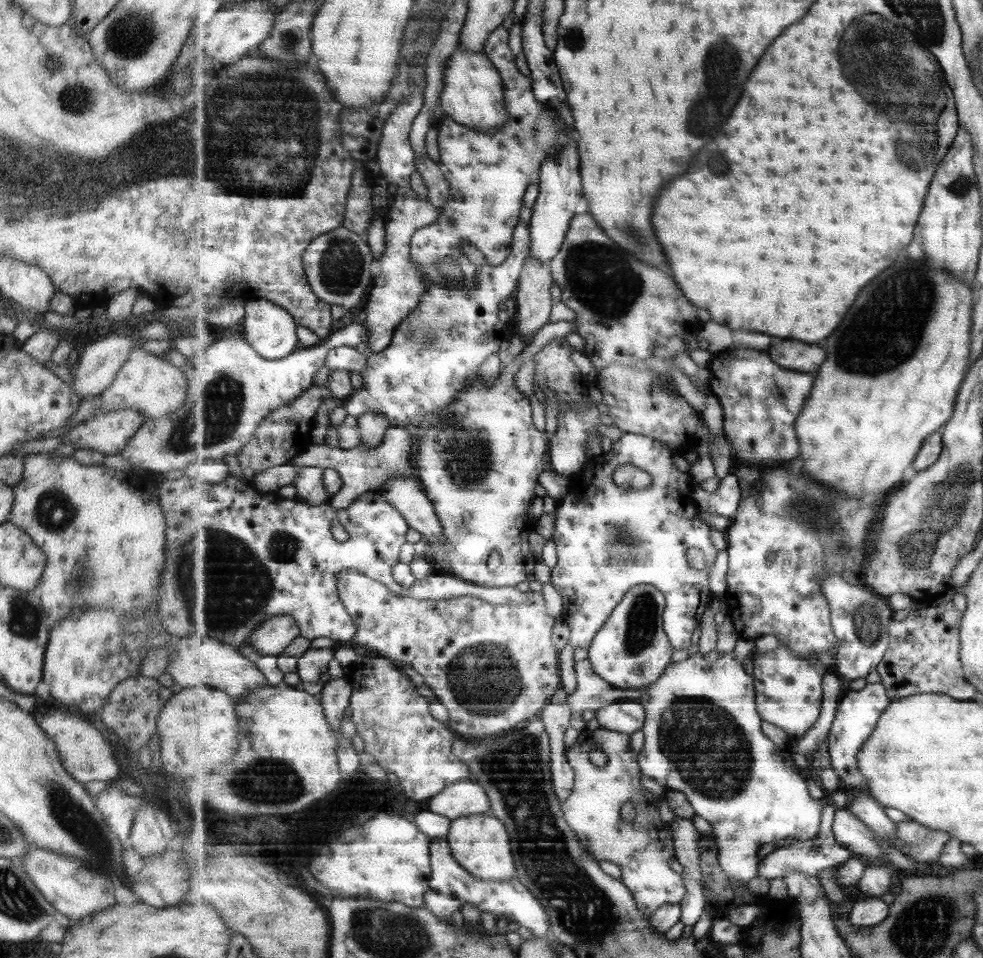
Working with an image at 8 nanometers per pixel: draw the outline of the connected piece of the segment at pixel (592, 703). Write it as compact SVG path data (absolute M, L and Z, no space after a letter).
M696 652L683 661L671 663L654 685L641 689L614 687L594 671L589 658L575 661L574 670L577 687L567 697L567 704L573 710L574 726L567 731L566 750L579 741L579 732L585 728L579 718L585 710L596 712L608 704L620 702L643 704L646 710L642 728L645 741L643 750L637 756L640 769L665 790L684 793L695 813L711 824L714 840L718 844L720 865L729 878L747 884L758 876L759 863L772 843L785 838L806 841L819 834L826 802L809 794L805 774L798 770L792 757L787 760L789 752L784 749L781 753L783 748L763 734L754 677L745 672L743 664L733 657L732 652L723 654L713 662L706 655Z

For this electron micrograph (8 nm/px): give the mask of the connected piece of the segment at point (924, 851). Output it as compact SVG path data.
M913 819L896 823L896 838L904 842L902 852L922 864L935 864L952 836L919 824Z

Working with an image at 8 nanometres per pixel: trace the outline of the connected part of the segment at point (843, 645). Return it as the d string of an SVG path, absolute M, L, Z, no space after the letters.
M826 572L824 582L824 590L827 590L826 597L830 602L832 625L838 638L832 671L850 681L867 678L871 672L878 669L887 650L890 649L889 631L894 621L894 612L889 608L887 597L875 590L863 588L863 582L858 585L853 584L839 572Z

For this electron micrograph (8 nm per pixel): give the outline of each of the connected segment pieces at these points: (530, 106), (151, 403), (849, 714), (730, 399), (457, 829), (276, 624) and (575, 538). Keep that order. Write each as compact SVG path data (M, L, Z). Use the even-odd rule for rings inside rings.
M503 26L495 30L495 33L490 35L483 52L502 74L510 121L495 133L479 133L455 122L451 117L441 117L436 142L440 153L440 167L446 173L450 184L449 200L444 208L441 208L442 213L438 222L418 230L412 238L412 258L415 262L425 266L434 264L437 268L439 264L442 266L462 264L460 269L465 275L464 281L470 290L474 289L478 282L473 265L466 260L467 246L474 246L483 253L486 262L490 265L497 266L505 262L512 251L515 227L520 223L519 214L523 210L523 196L525 196L523 192L527 192L529 184L539 185L541 165L546 160L546 156L555 154L567 146L565 130L561 128L557 118L548 115L548 108L545 108L535 96L533 77L524 76L517 68L516 57L510 47L510 30L505 30Z
M138 345L131 349L125 362L115 373L111 384L100 392L97 398L81 399L75 414L64 425L72 422L79 424L96 410L108 411L119 407L140 410L147 419L165 416L181 406L186 395L186 388L185 375L175 358L151 354L142 345Z
M882 682L867 683L861 690L849 690L842 698L837 716L835 717L831 732L828 736L830 764L839 780L848 789L859 790L868 794L867 779L861 774L858 765L858 755L877 728L878 720L891 706L892 698Z
M751 348L727 349L715 354L713 359L709 359L709 370L712 371L709 384L712 384L712 392L717 395L726 412L725 434L732 442L737 462L766 469L779 466L782 460L793 460L800 456L802 446L796 424L812 395L815 374L783 370L767 354Z
M474 814L452 821L451 832L447 836L454 857L459 864L475 878L507 882L517 874L514 850L507 827L495 816Z
M273 616L253 631L248 642L261 654L279 656L301 633L293 616Z
M624 433L617 440L613 442L612 449L608 453L603 453L599 456L593 456L587 462L587 465L583 470L580 470L575 475L571 476L573 484L571 484L569 495L565 496L565 499L558 503L555 510L555 531L551 539L556 544L558 551L558 563L555 565L555 568L552 570L552 586L559 592L563 600L562 618L569 623L569 626L572 630L572 637L570 640L570 646L574 648L591 648L595 636L599 630L603 628L603 625L607 620L614 614L615 608L618 604L624 599L625 594L629 592L629 589L632 589L637 584L653 584L655 588L658 588L660 591L663 591L663 594L666 594L666 615L665 615L665 629L667 636L670 638L672 645L675 649L681 650L681 648L691 648L693 642L693 634L697 630L697 626L700 626L701 617L707 613L709 609L709 602L711 601L712 592L710 590L711 575L707 572L701 570L695 570L690 564L689 559L687 558L687 550L689 548L699 548L705 551L706 559L708 566L713 566L716 563L718 552L713 542L711 542L711 526L699 518L701 510L697 508L697 502L695 498L691 498L691 493L693 493L694 482L688 472L681 472L675 464L673 464L673 455L674 451L670 449L664 442L661 442L659 439L648 437L644 434L631 434ZM623 465L635 465L646 471L650 476L652 483L645 489L632 489L626 488L624 486L619 486L615 482L615 472Z

